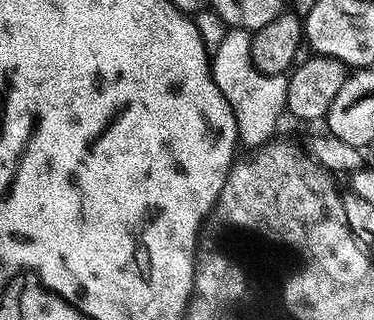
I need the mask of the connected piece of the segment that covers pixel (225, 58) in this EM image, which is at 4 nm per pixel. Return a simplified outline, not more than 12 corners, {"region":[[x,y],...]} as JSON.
{"region":[[226,30],[211,73],[238,140],[258,147],[289,105],[286,76],[262,73],[252,34]]}

